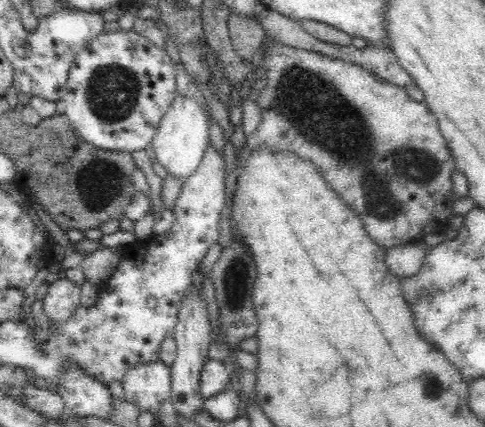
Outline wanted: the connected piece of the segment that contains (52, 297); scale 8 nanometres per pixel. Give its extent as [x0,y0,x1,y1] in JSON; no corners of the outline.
[42,277,81,324]

